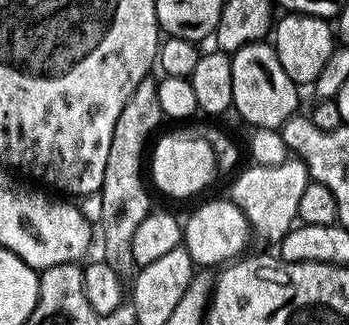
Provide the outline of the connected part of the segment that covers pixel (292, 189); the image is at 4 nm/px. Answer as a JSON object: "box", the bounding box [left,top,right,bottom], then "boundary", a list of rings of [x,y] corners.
{"box":[229,159,311,243],"boundary":[[[288,159],[276,167],[251,164],[249,168],[243,168],[233,178],[235,181],[230,185],[229,200],[234,201],[236,207],[240,207],[240,211],[244,211],[255,238],[263,237],[266,241],[277,243],[298,221],[300,198],[304,187],[308,187],[311,181],[310,173],[306,169],[306,164],[297,159]]]}

